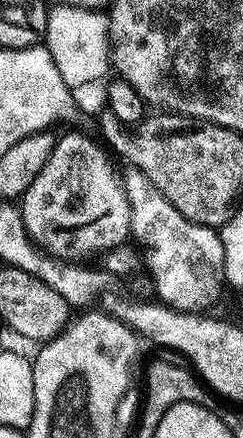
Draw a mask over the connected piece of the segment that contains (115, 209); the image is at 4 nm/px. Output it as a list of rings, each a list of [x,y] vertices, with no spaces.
[[[68,131],[68,134],[57,140],[56,146],[48,162],[38,171],[34,183],[24,192],[18,208],[24,220],[25,231],[33,245],[45,250],[52,257],[61,257],[66,261],[77,263],[87,262],[88,257],[103,255],[114,247],[125,244],[131,234],[130,203],[124,194],[121,178],[108,162],[99,140],[94,140],[89,134],[81,131]]]

